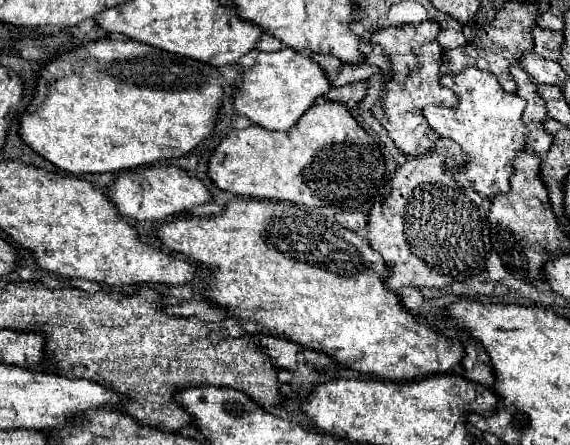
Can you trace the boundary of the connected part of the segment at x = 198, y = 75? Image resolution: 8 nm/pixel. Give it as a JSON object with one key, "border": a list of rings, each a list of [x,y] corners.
{"border":[[[99,39],[51,59],[37,71],[37,87],[31,103],[19,119],[19,137],[43,159],[71,175],[123,171],[151,165],[161,159],[187,155],[215,127],[215,115],[223,101],[217,67],[179,57],[137,41]]]}

